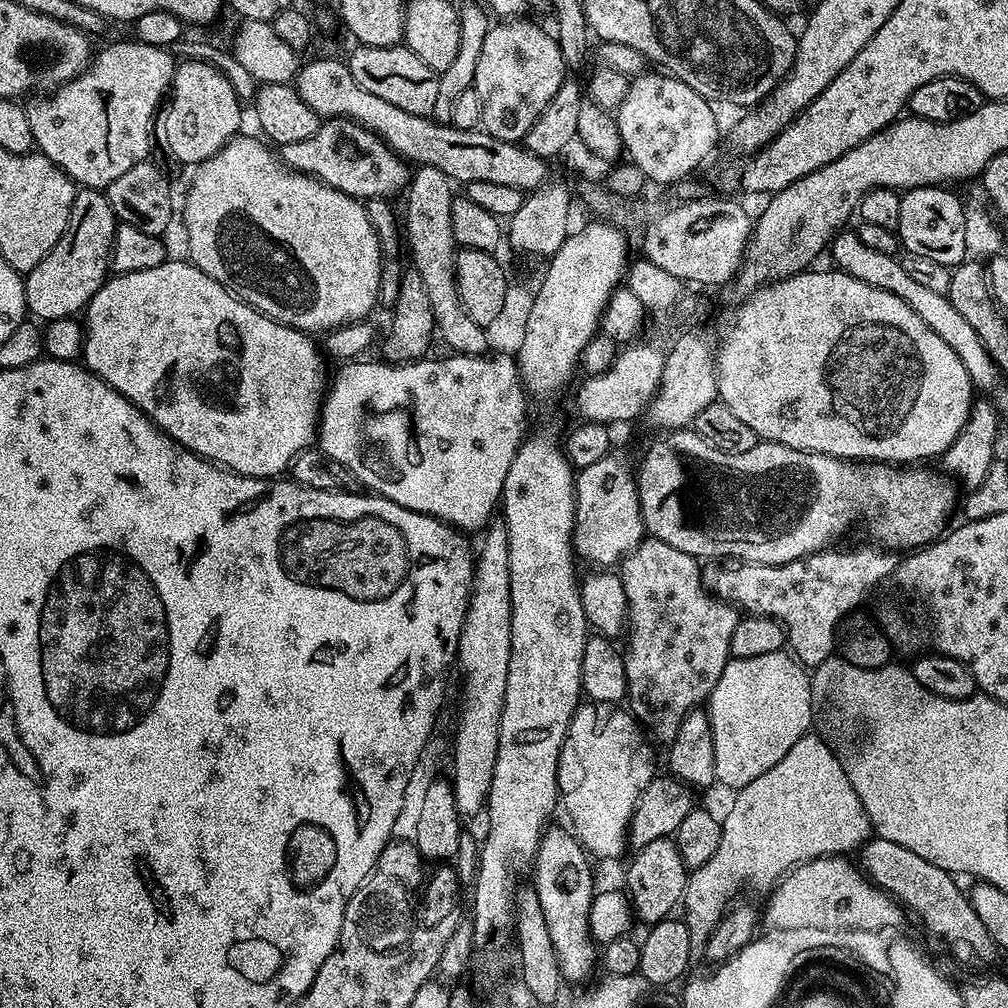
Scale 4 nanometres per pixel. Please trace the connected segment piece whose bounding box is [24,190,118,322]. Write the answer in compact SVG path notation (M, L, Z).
M92 190L87 196L88 200L81 199L70 210L70 222L62 238L58 238L54 250L50 250L50 254L46 254L46 258L42 258L42 262L38 262L38 266L24 276L27 311L37 321L75 317L79 308L81 311L92 301L106 279L110 268L112 238L118 221L103 191Z

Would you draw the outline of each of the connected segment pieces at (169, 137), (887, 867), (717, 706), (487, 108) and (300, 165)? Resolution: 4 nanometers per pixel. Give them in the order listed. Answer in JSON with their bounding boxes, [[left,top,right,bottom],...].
[[158,59,242,166],[858,838,998,968],[706,650,813,790],[474,18,566,141],[278,118,410,202]]

